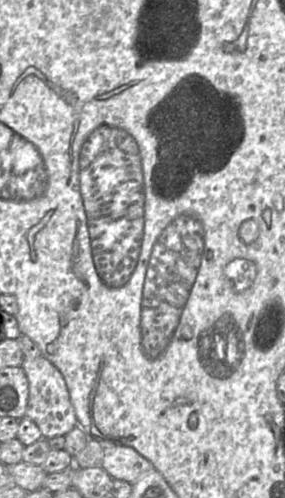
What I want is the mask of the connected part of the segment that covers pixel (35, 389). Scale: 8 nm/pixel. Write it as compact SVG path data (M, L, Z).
M43 356L24 359L21 367L29 382L29 399L25 416L39 427L42 438L65 436L78 425L78 422L63 375L55 365Z

